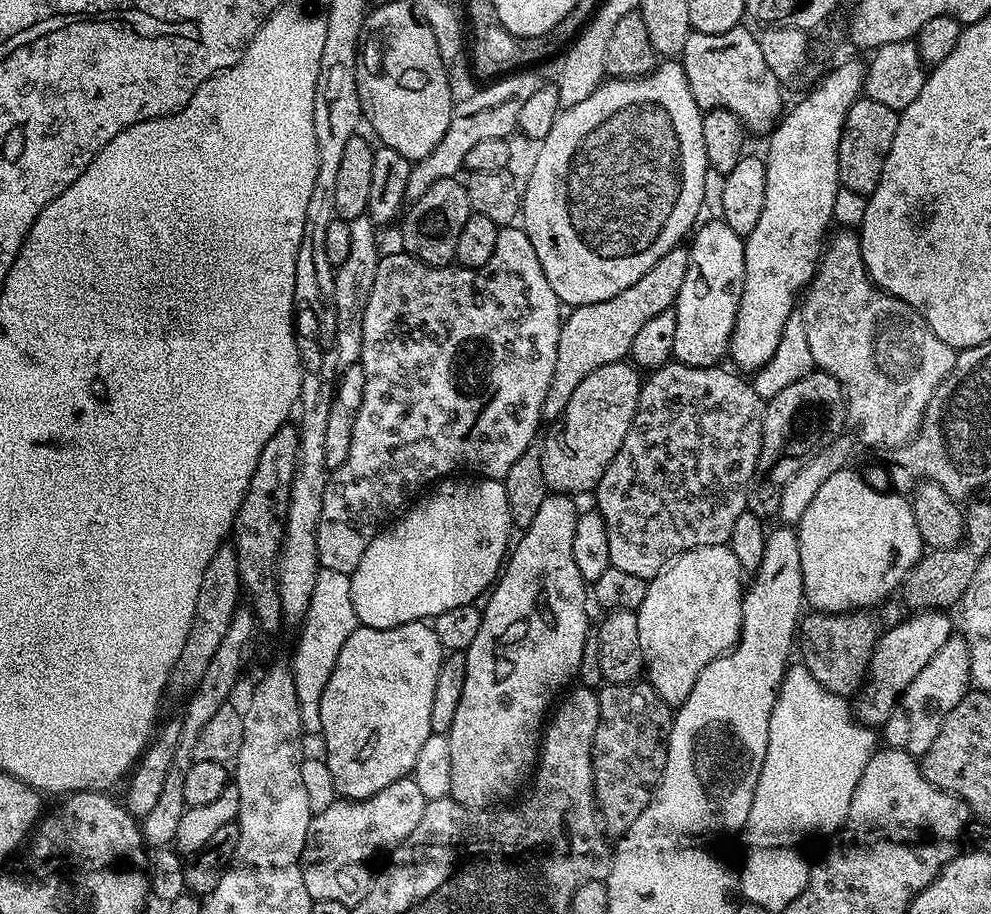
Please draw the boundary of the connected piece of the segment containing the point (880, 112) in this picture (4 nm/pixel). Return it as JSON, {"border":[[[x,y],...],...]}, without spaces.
{"border":[[[858,98],[853,102],[838,142],[838,174],[843,187],[864,197],[872,195],[882,178],[882,166],[886,166],[890,146],[894,146],[894,130],[898,130],[899,121],[900,113],[890,106],[882,106],[882,102],[867,98]]]}

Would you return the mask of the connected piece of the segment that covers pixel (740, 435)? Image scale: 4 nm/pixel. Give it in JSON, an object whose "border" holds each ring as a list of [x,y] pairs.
{"border":[[[669,362],[656,372],[651,373],[641,383],[640,401],[638,402],[638,410],[634,414],[634,422],[630,426],[618,454],[614,454],[610,466],[604,468],[602,478],[594,489],[595,511],[599,512],[600,517],[606,522],[606,538],[610,542],[611,567],[626,570],[626,574],[634,574],[638,578],[649,581],[684,552],[702,546],[727,544],[730,534],[734,530],[734,522],[738,522],[738,518],[743,512],[748,511],[748,489],[755,477],[756,463],[760,457],[766,402],[754,390],[751,382],[743,375],[737,374],[735,371],[732,372],[727,372],[724,366],[695,368],[679,362]]]}

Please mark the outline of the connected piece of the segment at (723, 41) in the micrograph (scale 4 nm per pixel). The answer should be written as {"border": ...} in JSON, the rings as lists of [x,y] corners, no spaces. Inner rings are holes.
{"border":[[[746,28],[726,30],[726,34],[691,31],[682,53],[684,73],[690,94],[694,94],[694,102],[699,108],[730,110],[730,114],[738,117],[749,133],[768,134],[776,127],[786,108],[784,96],[780,93],[782,82],[774,70],[766,66],[757,33],[747,32]]]}

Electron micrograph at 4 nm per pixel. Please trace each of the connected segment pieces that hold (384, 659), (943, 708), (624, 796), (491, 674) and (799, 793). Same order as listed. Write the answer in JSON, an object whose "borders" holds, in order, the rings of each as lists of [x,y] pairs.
{"borders":[[[[415,620],[393,628],[358,626],[352,631],[350,638],[346,638],[346,642],[342,642],[342,650],[338,650],[338,662],[334,662],[334,670],[330,670],[330,682],[326,682],[326,690],[322,690],[322,706],[320,707],[322,726],[319,731],[319,735],[324,736],[322,756],[330,766],[330,775],[334,778],[337,797],[344,799],[345,796],[345,801],[348,802],[365,800],[378,794],[378,790],[386,790],[386,786],[390,786],[390,782],[403,780],[411,773],[422,744],[432,734],[430,730],[430,705],[434,703],[434,682],[438,682],[438,670],[445,655],[446,649],[438,642],[438,634],[432,628],[431,623],[422,620]]],[[[954,634],[940,647],[938,654],[930,658],[930,662],[919,671],[918,676],[900,696],[882,729],[885,743],[889,747],[922,756],[934,738],[938,738],[938,730],[942,730],[946,714],[950,714],[950,710],[954,710],[954,706],[958,706],[958,702],[969,695],[971,684],[970,646],[966,646],[963,636]]],[[[647,682],[604,684],[598,695],[598,726],[592,748],[595,806],[603,827],[622,834],[646,810],[660,783],[674,712]]],[[[549,494],[542,502],[534,522],[530,522],[528,528],[523,529],[520,541],[515,541],[506,563],[494,585],[487,593],[486,601],[488,605],[482,608],[482,626],[478,626],[478,634],[474,637],[474,642],[470,642],[468,651],[464,653],[466,658],[466,682],[462,685],[462,698],[458,701],[458,710],[454,713],[454,722],[446,734],[449,742],[450,752],[450,784],[449,793],[453,800],[457,800],[462,806],[481,808],[488,804],[486,798],[495,798],[502,796],[506,800],[513,795],[513,792],[521,791],[520,783],[529,779],[534,765],[537,763],[538,753],[541,748],[542,729],[546,724],[546,717],[553,707],[556,695],[568,687],[567,684],[574,680],[579,673],[580,663],[582,662],[582,646],[586,646],[586,638],[590,635],[588,628],[588,600],[590,604],[590,592],[586,589],[586,581],[582,574],[578,574],[578,566],[574,562],[574,526],[578,515],[578,507],[571,495],[568,494]]],[[[802,662],[789,665],[780,684],[774,710],[770,714],[770,727],[767,730],[766,762],[755,786],[754,800],[750,814],[741,834],[743,847],[747,850],[752,844],[768,844],[768,852],[787,852],[800,846],[800,842],[810,834],[833,833],[844,825],[848,817],[850,799],[854,787],[862,776],[866,763],[877,749],[877,733],[855,721],[849,701],[842,696],[826,691],[820,682],[806,670]]]]}

